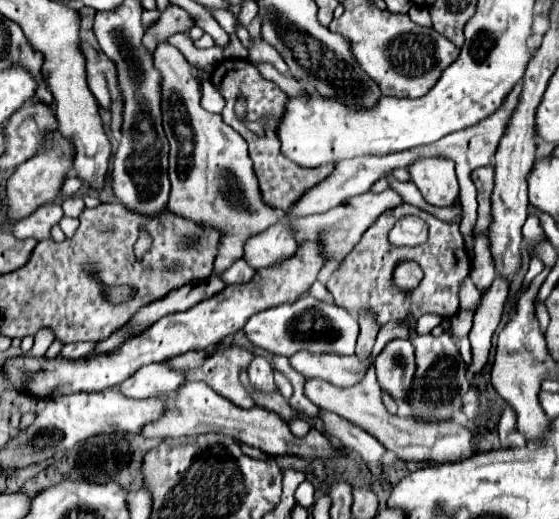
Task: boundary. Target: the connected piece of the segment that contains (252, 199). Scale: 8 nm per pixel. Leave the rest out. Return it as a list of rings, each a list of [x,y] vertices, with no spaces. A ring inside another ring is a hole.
[[[161,42],[155,50],[155,68],[163,74],[163,128],[171,144],[171,194],[167,210],[219,232],[219,254],[215,258],[215,272],[219,274],[233,264],[233,260],[243,256],[243,248],[251,236],[267,230],[267,220],[283,218],[285,214],[283,210],[265,204],[247,154],[247,142],[231,126],[227,126],[219,114],[211,114],[201,108],[199,72],[185,60],[185,56],[169,42]],[[187,140],[193,144],[191,156],[185,156],[181,148]]]

